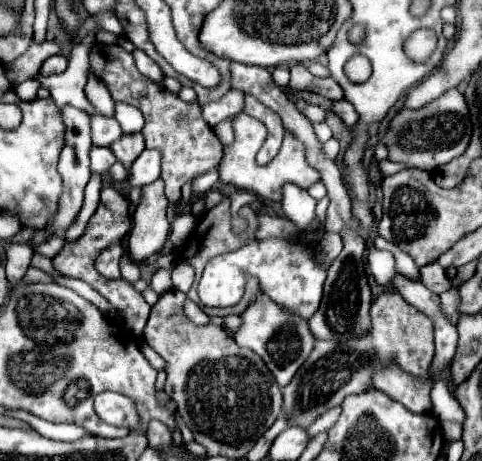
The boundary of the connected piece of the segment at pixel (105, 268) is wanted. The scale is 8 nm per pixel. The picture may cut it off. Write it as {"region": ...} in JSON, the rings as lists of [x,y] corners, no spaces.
{"region":[[[110,245],[106,247],[98,261],[96,261],[96,269],[100,271],[100,275],[104,275],[106,279],[118,279],[120,277],[120,259],[124,255],[124,247],[122,245]]]}

